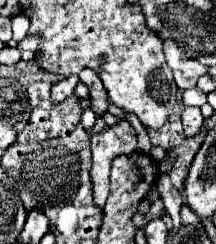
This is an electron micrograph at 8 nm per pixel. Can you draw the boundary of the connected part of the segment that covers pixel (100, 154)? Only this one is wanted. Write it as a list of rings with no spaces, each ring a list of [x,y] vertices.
[[[126,119],[116,125],[106,127],[102,133],[94,133],[90,143],[92,149],[92,183],[94,183],[94,203],[102,209],[108,197],[108,175],[110,163],[118,155],[130,155],[136,151],[136,133]]]

